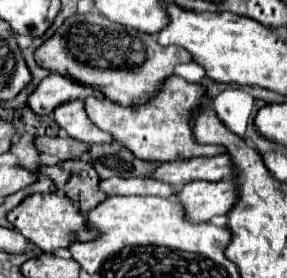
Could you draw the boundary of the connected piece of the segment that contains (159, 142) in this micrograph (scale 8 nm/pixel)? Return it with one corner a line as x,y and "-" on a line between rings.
171,76
163,82
161,90
151,98
147,104
137,106
133,112
125,112
125,108
117,106
111,100
99,100
99,98
85,98
85,110
93,124
97,124
101,130
113,134
121,146
129,148
137,158
147,162
171,162
171,160
187,160
193,156
217,156
225,154
225,148
221,146
201,146
195,142
189,126
191,112
201,106
201,96
205,94
205,88
199,84
189,84
187,80
179,76

